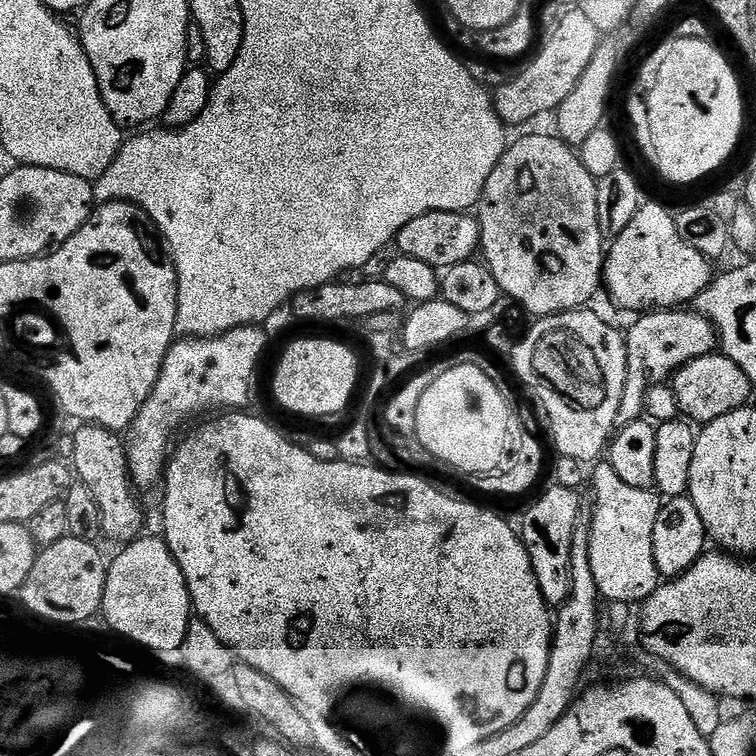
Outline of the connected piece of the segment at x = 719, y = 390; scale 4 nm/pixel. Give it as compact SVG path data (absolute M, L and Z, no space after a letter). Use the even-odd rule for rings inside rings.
M723 354L700 356L682 365L671 377L670 385L679 404L679 411L689 421L700 426L722 418L722 414L730 414L735 408L745 407L754 392L754 386L746 374L742 374L740 367Z

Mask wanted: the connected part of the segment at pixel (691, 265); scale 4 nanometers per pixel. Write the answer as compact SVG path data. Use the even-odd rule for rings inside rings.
M641 203L634 222L618 234L607 249L604 258L602 284L606 289L616 288L620 296L632 288L632 304L644 310L663 310L688 306L714 279L712 264L705 253L691 245L678 232L676 217L660 204Z

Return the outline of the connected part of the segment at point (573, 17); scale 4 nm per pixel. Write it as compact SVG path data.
M579 6L572 10L573 12L568 12L561 18L560 25L545 38L544 45L535 49L536 57L529 62L528 68L522 69L513 80L506 81L494 92L496 112L505 125L524 124L535 116L555 113L578 85L583 71L600 46L602 33Z

